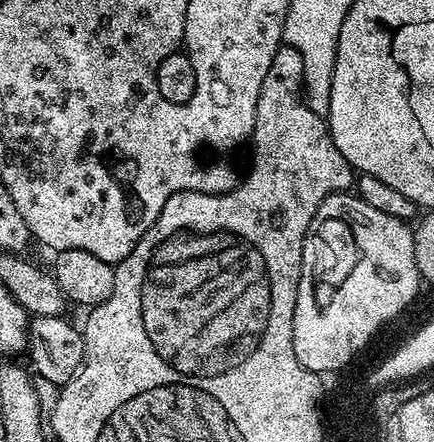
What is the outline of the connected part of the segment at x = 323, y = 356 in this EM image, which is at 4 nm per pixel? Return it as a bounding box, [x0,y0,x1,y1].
[292,192,416,375]

